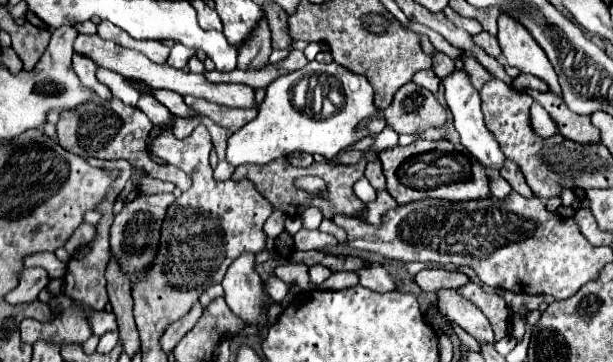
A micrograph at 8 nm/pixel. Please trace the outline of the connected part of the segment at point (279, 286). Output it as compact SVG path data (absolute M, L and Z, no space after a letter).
M270 277L270 279L266 281L266 291L270 293L270 297L272 297L276 303L280 303L280 301L286 297L288 287L286 287L286 283L280 281L278 277Z

